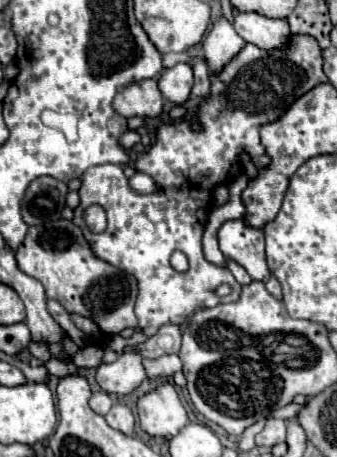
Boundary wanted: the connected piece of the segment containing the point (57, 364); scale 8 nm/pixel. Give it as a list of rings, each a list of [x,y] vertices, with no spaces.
[[[53,358],[53,360],[49,360],[45,366],[47,366],[47,370],[51,372],[51,375],[57,376],[57,378],[69,376],[69,374],[73,372],[73,368],[75,368],[75,372],[77,372],[77,366],[71,362],[71,358],[67,358],[67,360],[57,360],[57,358]]]

